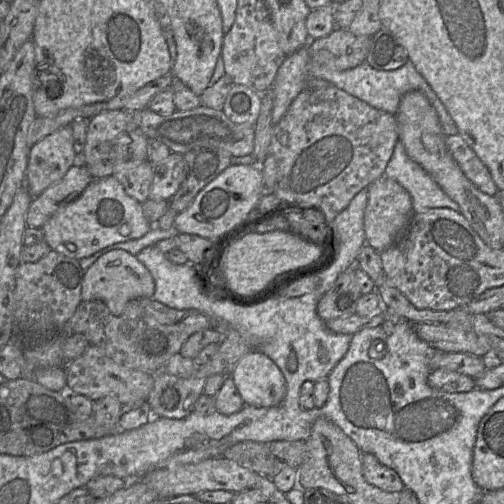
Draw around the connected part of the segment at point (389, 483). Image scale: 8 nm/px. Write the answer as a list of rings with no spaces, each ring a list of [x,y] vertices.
[[[361,452],[361,463],[368,483],[387,492],[401,492],[405,488],[397,472],[383,465],[373,454]]]

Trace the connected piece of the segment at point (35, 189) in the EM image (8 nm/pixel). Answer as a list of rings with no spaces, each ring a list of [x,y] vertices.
[[[70,125],[58,128],[32,145],[26,168],[32,199],[59,181],[77,161]]]

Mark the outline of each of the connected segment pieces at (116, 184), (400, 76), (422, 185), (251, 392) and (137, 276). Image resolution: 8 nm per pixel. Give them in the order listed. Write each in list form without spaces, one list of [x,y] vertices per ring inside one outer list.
[[[113,175],[93,179],[76,199],[58,209],[41,227],[44,240],[51,250],[75,260],[89,257],[112,244],[138,239],[151,228],[152,224],[143,214],[142,204],[130,197],[125,192],[122,184]]]
[[[309,56],[307,70],[308,78],[323,79],[333,84],[337,88],[347,92],[348,94],[358,98],[359,100],[364,101],[371,107],[391,113],[393,115],[396,114],[400,100],[405,93],[410,91],[420,91],[427,97],[431,105],[435,108],[443,133],[446,136],[458,134],[458,128],[447,109],[427,81],[416,70],[414,64],[410,60],[408,60],[407,63],[401,68],[390,71],[374,69],[366,62],[352,69],[336,71],[312,62]]]
[[[399,140],[394,147],[384,175],[395,180],[408,191],[414,213],[434,208],[449,208],[455,212],[460,212],[459,205],[441,189],[419,164],[408,156],[403,143]]]
[[[258,350],[242,356],[230,376],[245,405],[274,407],[285,396],[284,376],[271,359]]]
[[[114,249],[101,255],[83,272],[81,301],[100,300],[113,315],[120,315],[129,301],[151,298],[154,288],[152,275],[136,256],[122,249]]]

